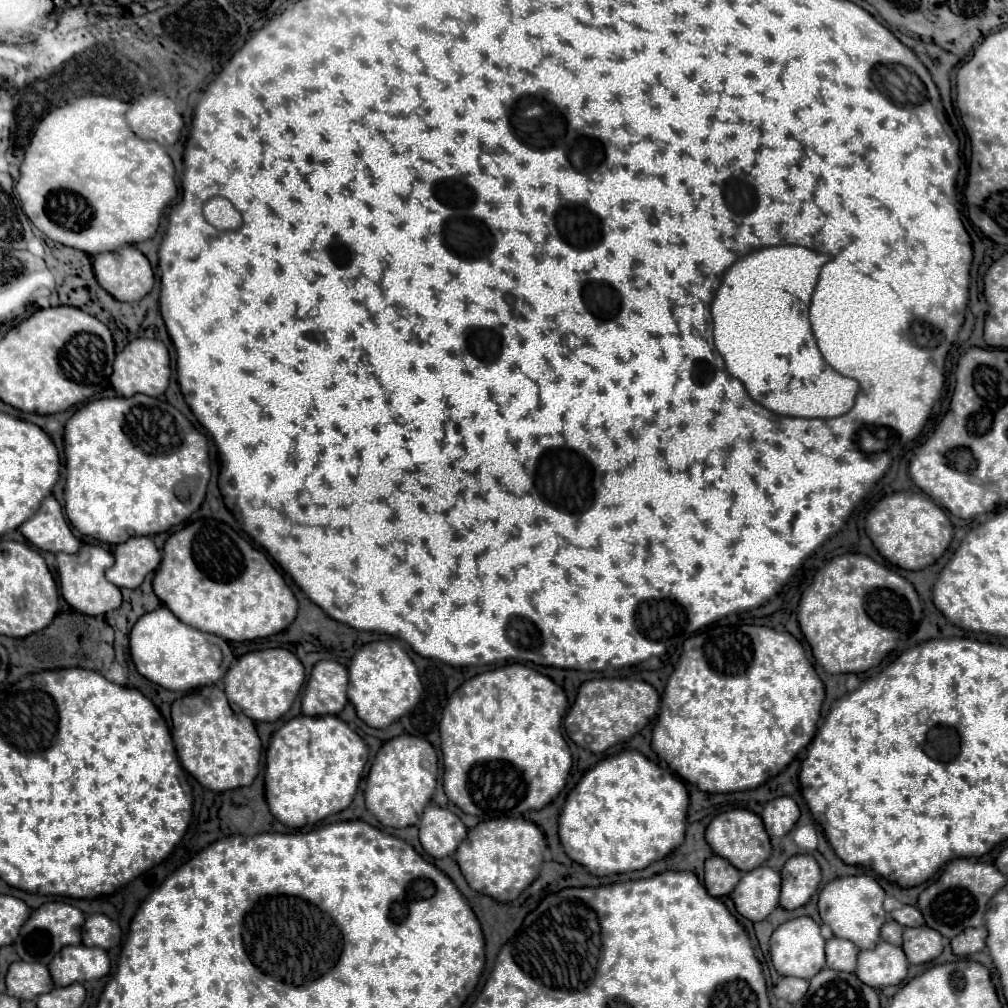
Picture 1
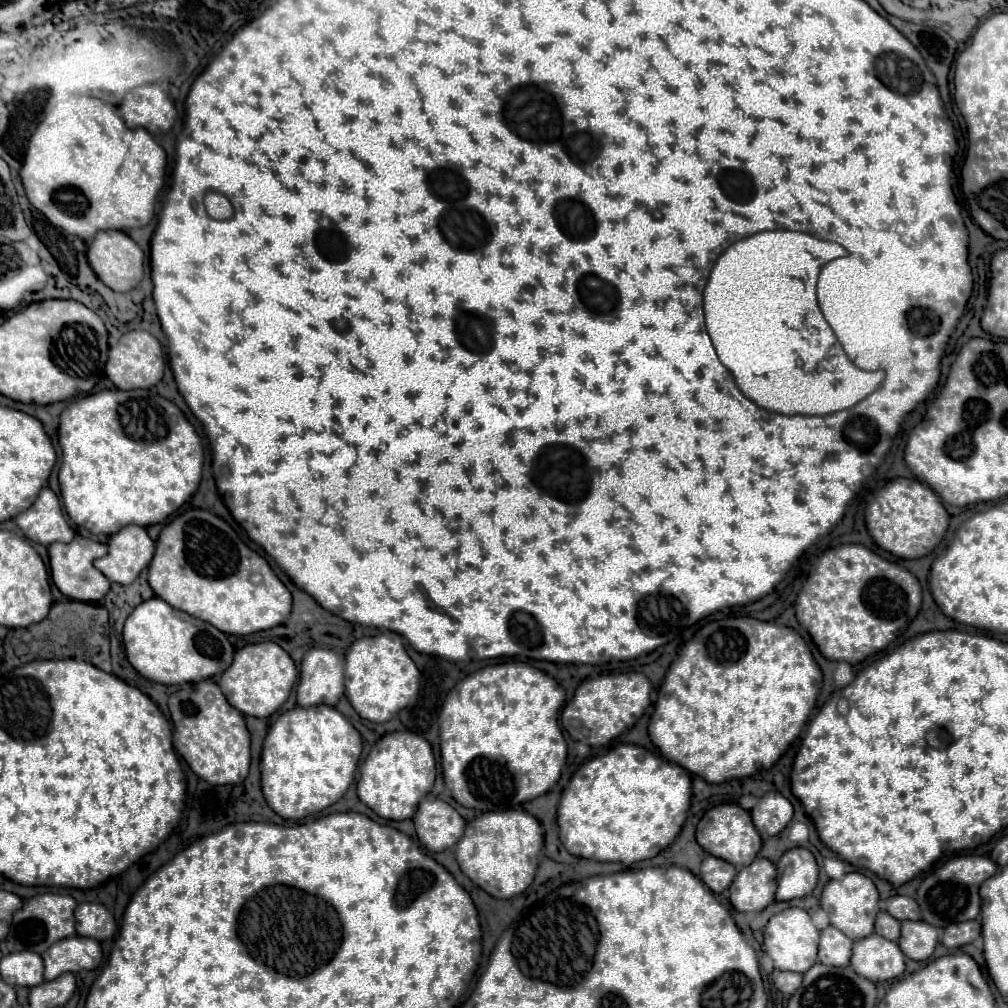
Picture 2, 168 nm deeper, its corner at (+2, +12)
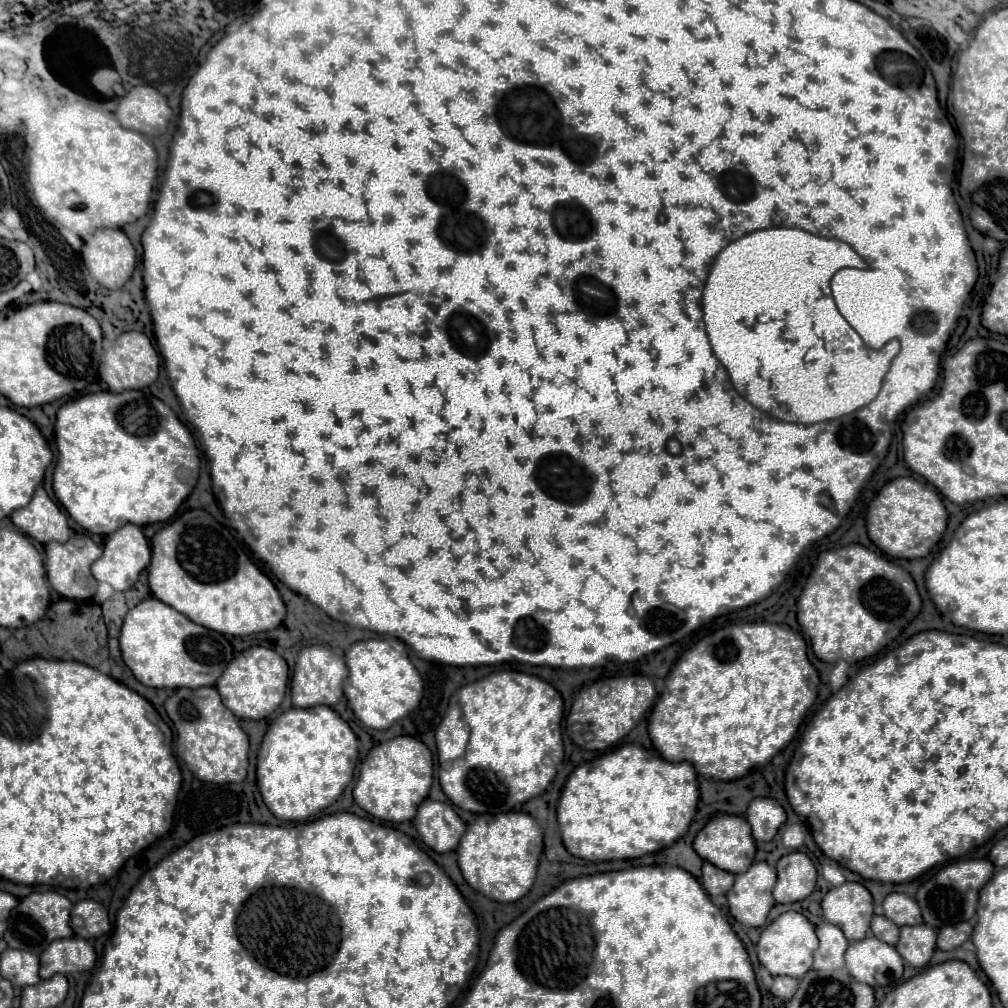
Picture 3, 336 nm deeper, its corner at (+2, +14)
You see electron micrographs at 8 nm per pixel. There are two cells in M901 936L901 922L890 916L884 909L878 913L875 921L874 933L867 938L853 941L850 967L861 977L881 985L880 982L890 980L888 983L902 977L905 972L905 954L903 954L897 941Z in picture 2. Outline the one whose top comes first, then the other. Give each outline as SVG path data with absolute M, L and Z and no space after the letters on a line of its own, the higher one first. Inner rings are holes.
M883 909L876 917L874 933L897 942L901 936L901 922Z
M872 933L853 941L850 967L861 977L881 985L884 980L892 978L890 983L904 975L905 959L897 942Z

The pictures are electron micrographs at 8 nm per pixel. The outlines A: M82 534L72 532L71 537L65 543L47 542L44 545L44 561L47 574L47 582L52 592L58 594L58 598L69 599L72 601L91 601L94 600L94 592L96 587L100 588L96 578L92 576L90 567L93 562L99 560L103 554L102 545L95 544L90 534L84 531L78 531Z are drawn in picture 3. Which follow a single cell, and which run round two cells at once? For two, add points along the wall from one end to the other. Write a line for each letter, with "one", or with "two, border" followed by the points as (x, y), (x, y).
A: one

